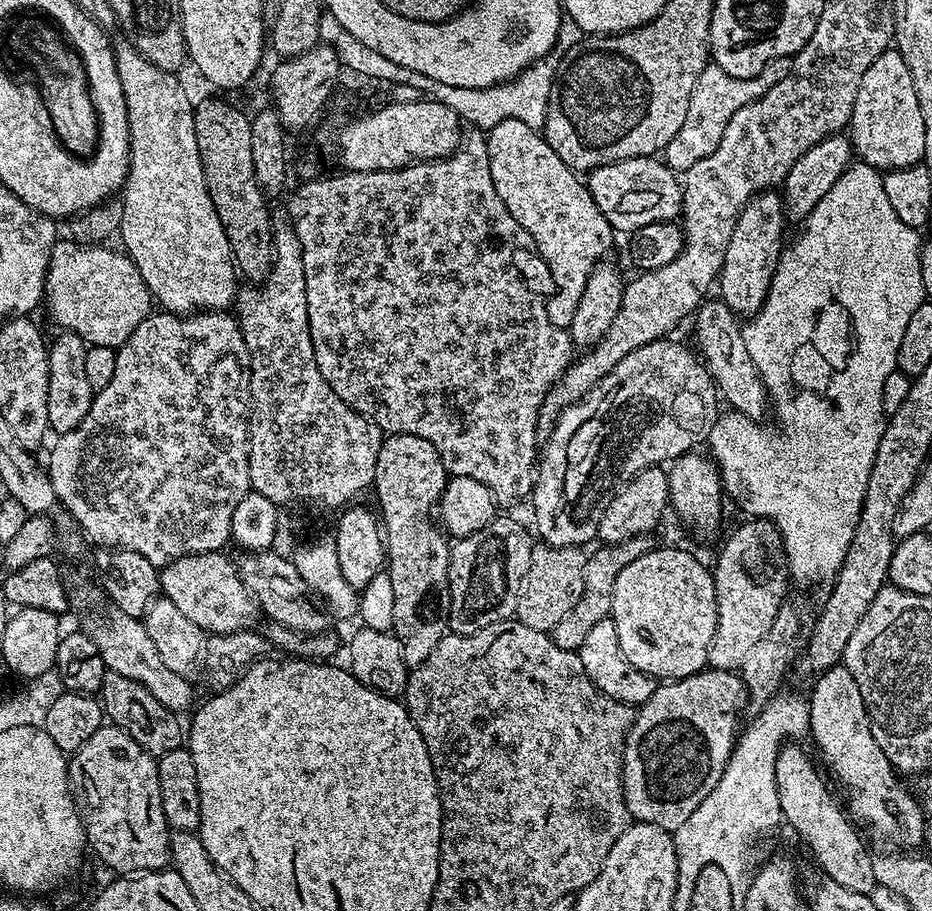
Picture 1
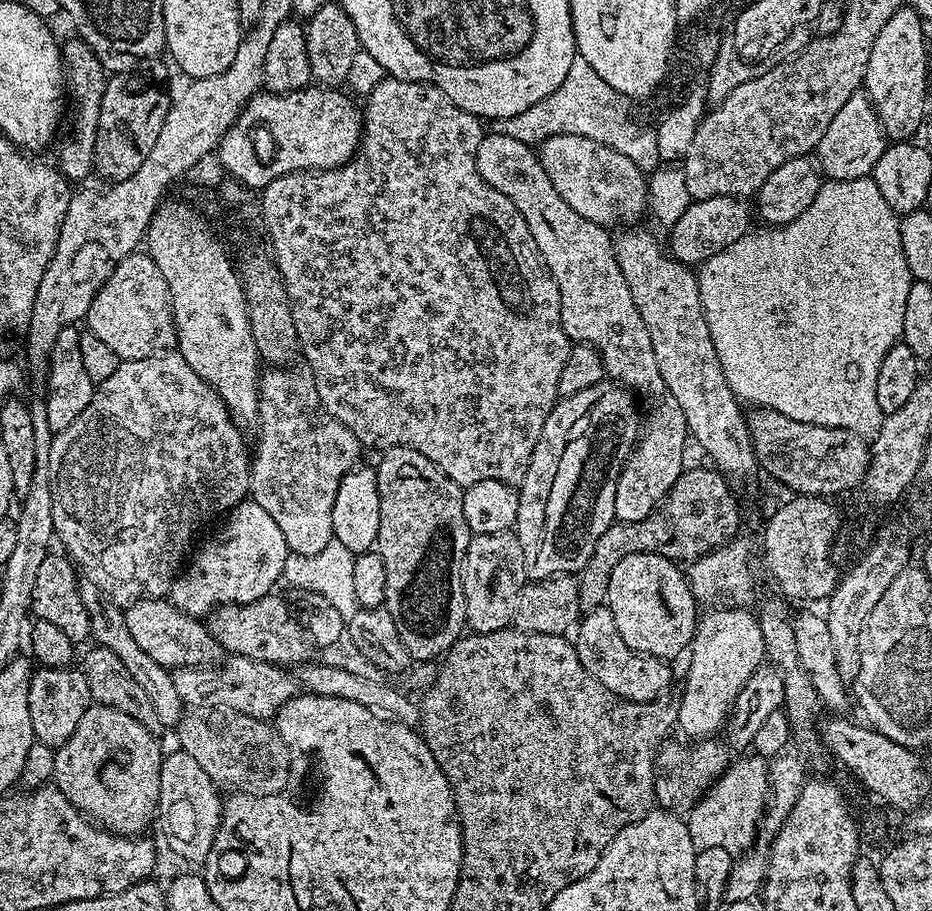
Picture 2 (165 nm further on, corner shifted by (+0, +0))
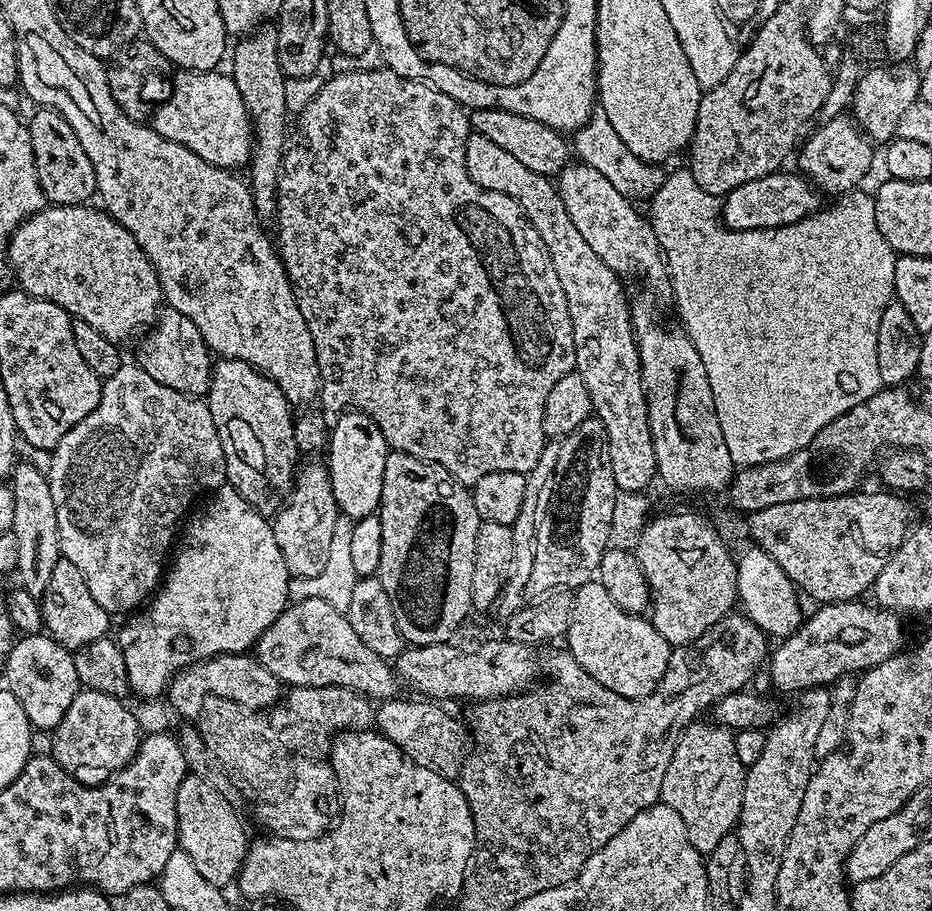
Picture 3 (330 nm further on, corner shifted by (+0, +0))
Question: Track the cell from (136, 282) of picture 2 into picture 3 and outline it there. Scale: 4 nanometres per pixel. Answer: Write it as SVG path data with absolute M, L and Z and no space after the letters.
M165 307L148 333L149 336L144 340L144 352L148 355L147 363L155 369L159 379L179 392L187 392L189 396L197 398L203 397L212 382L214 360L210 350L204 345L202 334L198 334L198 326L194 326L194 322L186 318L186 314Z

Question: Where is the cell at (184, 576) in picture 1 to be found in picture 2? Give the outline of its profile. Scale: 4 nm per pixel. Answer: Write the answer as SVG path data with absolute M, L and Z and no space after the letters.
M269 594L249 604L221 604L211 613L207 626L225 653L279 666L299 666L309 659L310 640L303 623L276 595Z

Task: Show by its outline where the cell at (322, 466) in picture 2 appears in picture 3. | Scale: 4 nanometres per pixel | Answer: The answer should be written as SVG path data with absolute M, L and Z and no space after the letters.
M308 462L301 472L299 469L295 473L294 487L271 521L274 538L278 538L278 550L282 550L282 558L293 577L314 576L323 570L335 520L341 515L334 502L327 467L314 463L318 462Z

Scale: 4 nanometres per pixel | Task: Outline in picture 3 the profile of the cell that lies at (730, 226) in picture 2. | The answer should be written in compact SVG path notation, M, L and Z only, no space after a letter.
M777 170L762 178L742 182L742 186L734 186L734 190L730 190L722 200L723 227L730 228L733 232L777 228L798 222L812 212L819 212L822 201L816 185L805 180L795 171L792 171L793 173L784 171Z

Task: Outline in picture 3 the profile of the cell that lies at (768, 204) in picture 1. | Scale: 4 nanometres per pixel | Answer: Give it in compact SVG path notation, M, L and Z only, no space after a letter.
M848 114L830 118L815 126L817 128L809 134L808 141L806 136L795 153L795 167L799 175L825 193L843 194L859 189L863 185L860 183L867 178L868 171L872 168L873 141L860 131L855 119Z

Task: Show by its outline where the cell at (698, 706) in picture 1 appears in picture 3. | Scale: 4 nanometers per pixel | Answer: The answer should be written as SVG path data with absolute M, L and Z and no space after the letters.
M863 599L843 600L837 604L820 604L817 612L807 617L797 632L783 637L780 644L771 649L766 661L766 672L772 679L772 684L780 692L799 694L808 688L830 686L838 677L848 674L863 674L869 668L874 668L886 662L891 656L899 653L905 647L904 628L900 625L901 613L892 612L888 608L873 607L871 603L863 604Z

